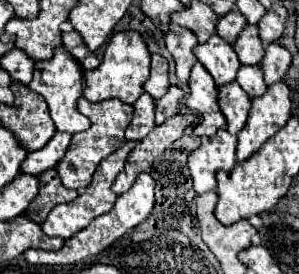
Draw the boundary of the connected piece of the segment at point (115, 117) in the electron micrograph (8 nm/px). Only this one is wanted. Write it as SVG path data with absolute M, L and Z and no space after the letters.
M79 98L77 104L81 114L87 114L87 118L91 120L91 128L85 132L79 132L73 136L67 154L63 156L63 160L59 160L57 164L57 172L61 176L61 182L67 188L73 190L81 190L87 188L93 180L93 172L99 166L99 162L103 158L107 158L111 152L115 152L121 144L125 144L125 128L129 126L129 122L133 120L133 106L123 104L121 100L105 100L105 102L89 102L85 98Z

